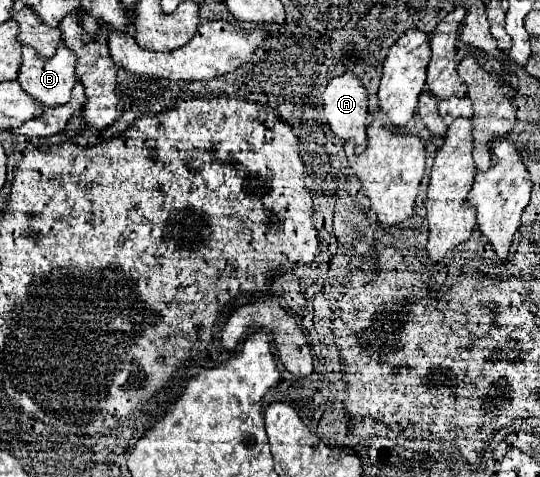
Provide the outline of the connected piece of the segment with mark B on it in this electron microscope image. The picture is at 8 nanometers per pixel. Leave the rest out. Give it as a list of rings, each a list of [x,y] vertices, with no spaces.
[[[61,45],[55,53],[55,57],[45,59],[39,57],[37,51],[33,51],[31,47],[23,47],[23,65],[19,71],[17,81],[21,83],[21,87],[33,95],[35,99],[39,99],[45,107],[59,107],[63,103],[67,103],[71,99],[71,89],[77,83],[77,73],[75,73],[75,63],[77,57],[71,49],[67,49],[65,45]]]

